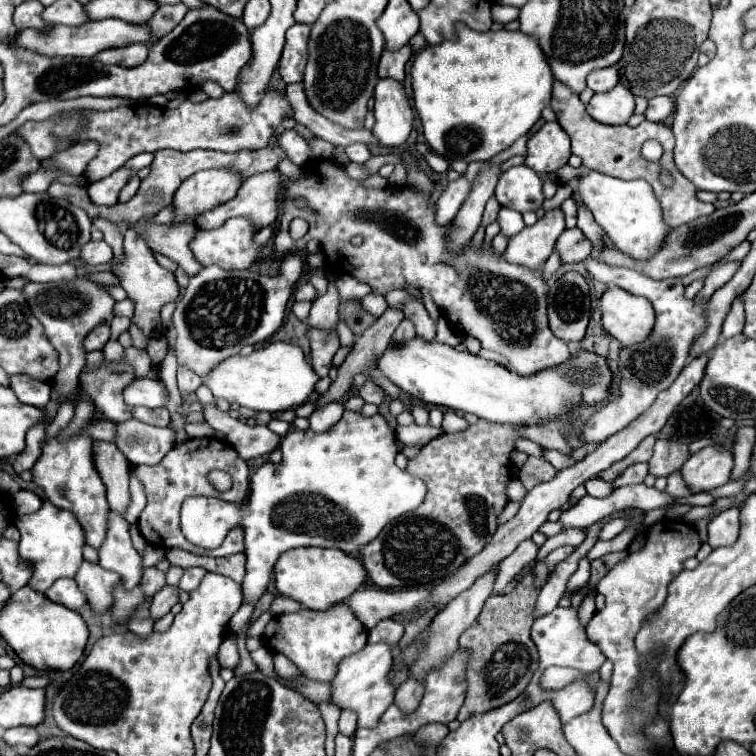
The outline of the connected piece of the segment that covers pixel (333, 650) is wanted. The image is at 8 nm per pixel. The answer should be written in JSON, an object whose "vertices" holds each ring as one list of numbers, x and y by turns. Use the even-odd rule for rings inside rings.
{"vertices":[[334,603,328,611,300,609,294,613,282,613,272,617,264,629,262,643,270,653,282,653,298,665,308,679,332,681,340,659,360,651,366,645,368,629,358,621,348,603]]}

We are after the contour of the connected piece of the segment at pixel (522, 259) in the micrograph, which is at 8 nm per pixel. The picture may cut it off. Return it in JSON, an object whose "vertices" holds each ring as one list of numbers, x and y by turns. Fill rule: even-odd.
{"vertices":[[546,211,546,215,538,219,532,227,524,227,518,235,510,237,504,259,512,265,522,265,536,271,542,269,542,265,554,251,556,239,564,229,566,227,562,211]]}

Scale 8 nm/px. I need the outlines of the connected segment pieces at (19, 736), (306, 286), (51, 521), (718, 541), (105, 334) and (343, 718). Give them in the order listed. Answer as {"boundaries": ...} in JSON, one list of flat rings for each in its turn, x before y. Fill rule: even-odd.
{"boundaries":[[[22,725,22,727,14,727,14,729,4,731,4,741,8,745,28,745,28,747,32,747,32,745,38,743,38,739,40,739,40,735,38,735,36,727,24,727]],[[298,283,296,293,294,293,296,301,314,301,316,299,316,289,310,283]],[[46,503,40,511,32,515,18,517,16,527,20,531,20,557,30,561,34,567,34,575,30,579,30,587,44,593,56,579,60,577,74,577,82,565,82,549,84,549,84,531,80,531,80,523,76,523,76,515,70,511,52,507]],[[730,507,708,523,708,545,712,549,732,545,738,537,738,509]],[[100,325,84,339,84,347,86,351,96,351,102,349,108,339,110,339,110,325]],[[344,709,340,715,340,733,346,737,352,737,356,731,356,713,350,709]]]}

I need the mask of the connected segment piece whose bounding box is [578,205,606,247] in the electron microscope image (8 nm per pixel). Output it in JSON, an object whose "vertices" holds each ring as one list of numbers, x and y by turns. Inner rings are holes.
{"vertices":[[584,205,578,207,578,229,590,239,590,243,594,247,600,247,602,245,606,233,604,233,604,229,600,229,600,225,594,221,592,213]]}

